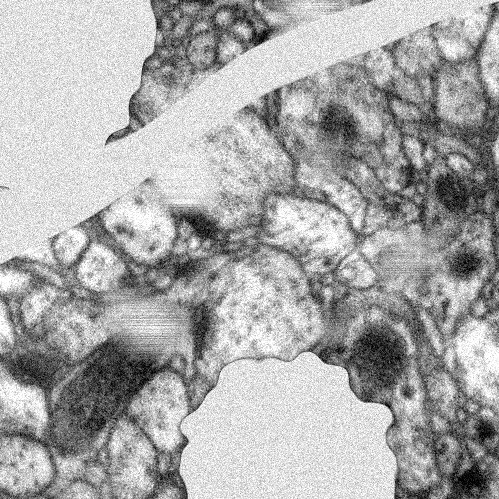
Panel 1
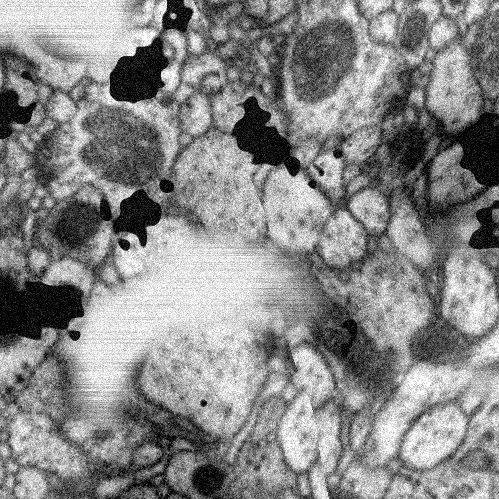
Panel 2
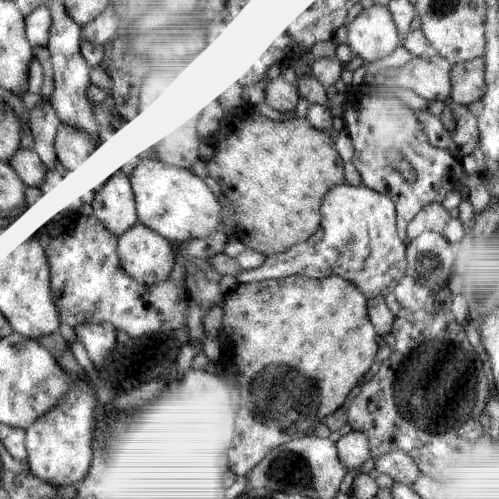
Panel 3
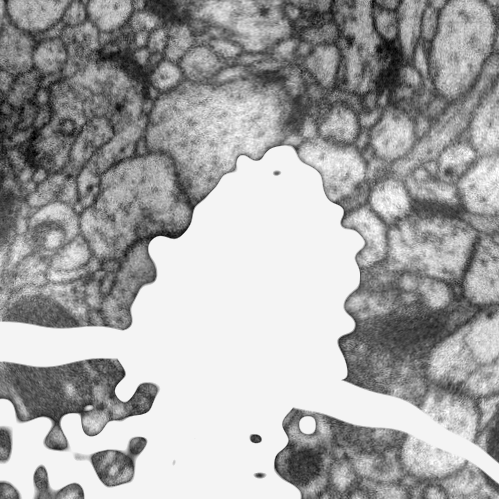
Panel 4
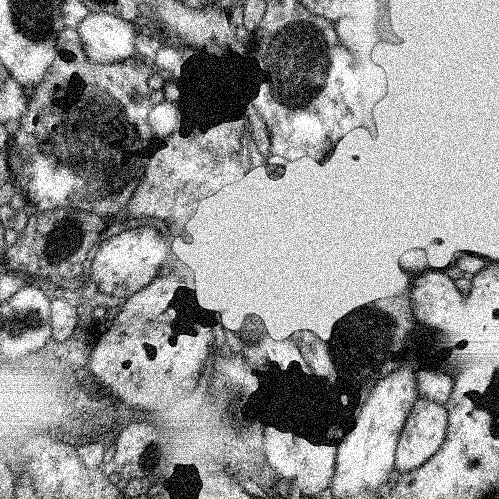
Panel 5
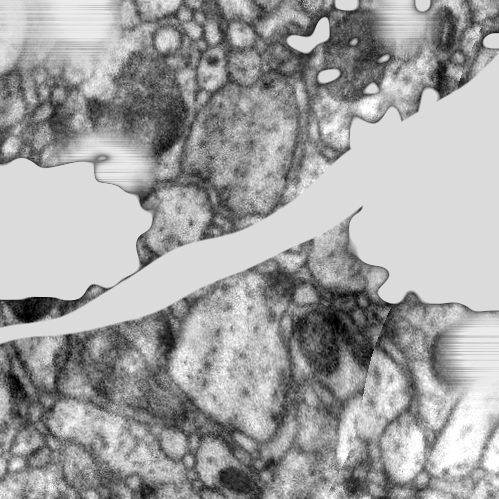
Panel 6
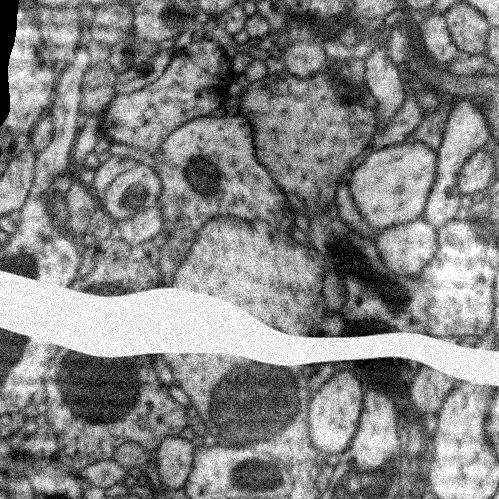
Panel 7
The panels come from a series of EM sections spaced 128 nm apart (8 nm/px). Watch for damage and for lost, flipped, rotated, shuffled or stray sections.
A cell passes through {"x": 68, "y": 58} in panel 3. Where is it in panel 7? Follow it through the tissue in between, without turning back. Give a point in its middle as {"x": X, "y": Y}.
{"x": 468, "y": 129}

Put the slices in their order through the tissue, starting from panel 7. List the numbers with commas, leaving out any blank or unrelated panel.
7, 3, 4, 1, 2, 6, 5

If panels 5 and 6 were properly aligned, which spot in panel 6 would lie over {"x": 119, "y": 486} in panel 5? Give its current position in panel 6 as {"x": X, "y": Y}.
{"x": 198, "y": 487}

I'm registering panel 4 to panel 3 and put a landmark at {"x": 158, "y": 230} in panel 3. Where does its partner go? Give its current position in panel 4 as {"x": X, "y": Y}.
{"x": 343, "y": 200}

